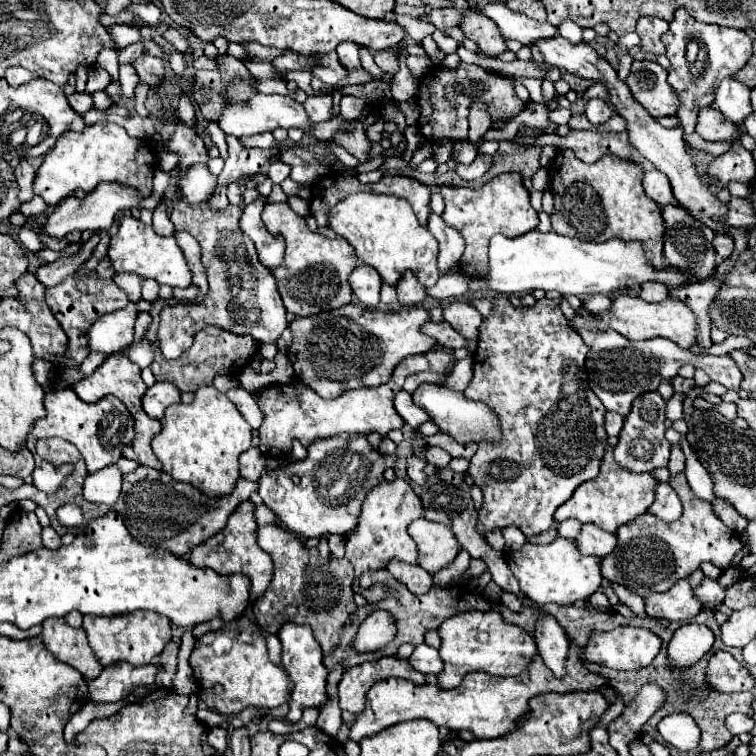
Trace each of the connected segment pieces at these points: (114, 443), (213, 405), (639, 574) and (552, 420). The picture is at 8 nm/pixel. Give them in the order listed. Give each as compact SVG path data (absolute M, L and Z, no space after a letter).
M72 388L66 390L50 390L44 396L46 406L46 418L40 418L34 426L34 430L28 436L28 450L34 454L34 444L40 438L46 436L60 436L72 442L78 452L84 456L88 472L98 472L110 464L114 464L118 458L122 458L122 448L132 442L134 438L134 420L126 406L116 396L104 396L102 400L94 404L82 402Z
M202 386L196 392L196 398L192 404L174 404L166 410L162 430L152 440L152 450L156 458L162 462L162 470L172 476L174 480L188 482L194 488L202 488L202 492L208 498L220 498L226 494L232 494L236 480L238 480L238 456L250 448L252 444L252 428L250 424L240 416L236 406L226 398L226 394L218 392L214 386Z
M684 474L670 476L670 486L684 502L684 514L672 524L652 514L642 514L634 522L622 524L616 530L616 550L602 558L602 576L606 580L622 584L644 598L654 592L666 592L670 586L674 586L674 582L688 578L702 562L712 562L722 570L728 568L734 554L742 548L738 534L714 516L712 506L708 502L692 494Z
M508 298L492 300L492 314L488 314L480 326L474 378L466 388L466 398L492 408L502 432L502 442L478 442L478 452L468 468L474 484L480 486L484 494L484 504L478 512L478 532L482 536L506 526L520 528L526 538L548 530L554 522L554 510L564 504L582 482L596 478L602 454L608 446L604 430L606 408L590 390L584 376L586 354L588 346L562 314L560 300L544 298L530 308L514 308Z

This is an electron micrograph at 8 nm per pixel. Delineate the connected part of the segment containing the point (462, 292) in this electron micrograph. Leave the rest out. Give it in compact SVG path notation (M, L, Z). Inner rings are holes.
M454 272L448 276L442 276L432 288L430 288L430 298L444 300L444 298L460 298L468 294L468 276L462 272Z

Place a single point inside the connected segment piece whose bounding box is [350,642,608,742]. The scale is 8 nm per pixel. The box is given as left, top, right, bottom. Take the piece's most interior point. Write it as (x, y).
(490, 706)

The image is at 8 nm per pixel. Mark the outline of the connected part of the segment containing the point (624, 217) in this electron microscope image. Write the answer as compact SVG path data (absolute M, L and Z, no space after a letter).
M558 150L556 158L548 164L548 172L552 176L552 192L554 192L554 206L556 212L552 216L552 230L562 236L572 236L578 240L588 242L606 242L610 238L622 238L622 240L638 240L646 256L656 268L664 268L664 218L660 206L650 200L642 188L642 164L636 164L632 160L622 160L618 156L604 156L594 164L584 164L578 160L570 150Z

